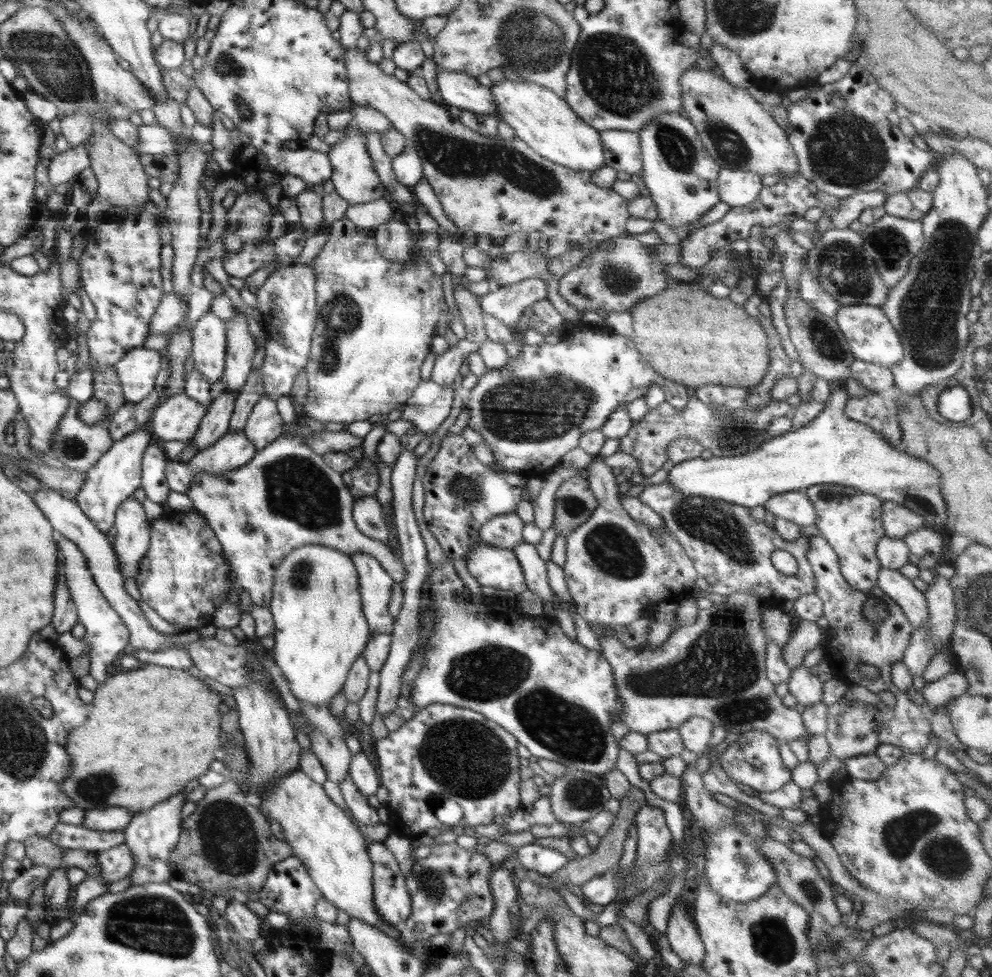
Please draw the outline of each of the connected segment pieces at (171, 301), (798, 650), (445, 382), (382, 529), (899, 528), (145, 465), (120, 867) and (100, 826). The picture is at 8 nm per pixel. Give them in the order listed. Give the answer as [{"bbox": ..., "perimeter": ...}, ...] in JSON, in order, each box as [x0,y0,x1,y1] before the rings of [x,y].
[{"bbox":[150,291,190,334],"perimeter":[[[174,291],[163,295],[154,316],[150,318],[150,334],[172,331],[189,312],[189,305],[190,302],[184,301]]]},{"bbox":[782,619,822,667],"perimeter":[[[800,619],[796,632],[784,646],[782,658],[791,667],[803,664],[804,654],[820,646],[822,634],[816,622]]]},{"bbox":[431,339,479,386],"perimeter":[[[460,339],[460,341],[449,347],[444,354],[436,357],[431,378],[440,384],[440,386],[451,386],[452,382],[456,378],[464,357],[470,356],[472,353],[479,350],[479,345],[469,342],[466,339]]]},{"bbox":[353,494,400,548],"perimeter":[[[375,494],[356,497],[353,506],[353,519],[356,523],[356,527],[358,527],[358,530],[362,532],[364,536],[368,536],[368,538],[372,538],[374,540],[382,541],[384,544],[394,543],[394,545],[398,545],[398,548],[400,548],[399,544],[396,544],[396,541],[398,540],[394,540],[394,534],[390,532],[388,526],[385,523],[383,508],[381,507],[380,502],[376,498]]]},{"bbox":[882,501,924,539],"perimeter":[[[890,501],[882,506],[882,520],[885,536],[890,538],[903,539],[924,527],[924,518],[920,514]]]},{"bbox":[141,445,171,504],"perimeter":[[[148,445],[141,461],[141,488],[146,491],[148,500],[159,504],[166,502],[171,491],[164,474],[167,459],[164,449]]]},{"bbox":[96,842,136,885],"perimeter":[[[125,842],[96,853],[96,859],[100,861],[100,874],[97,877],[107,885],[129,876],[136,864],[133,851]]]},{"bbox":[82,806,133,831],"perimeter":[[[120,806],[87,810],[83,816],[82,827],[96,831],[122,830],[132,819],[133,813]]]}]

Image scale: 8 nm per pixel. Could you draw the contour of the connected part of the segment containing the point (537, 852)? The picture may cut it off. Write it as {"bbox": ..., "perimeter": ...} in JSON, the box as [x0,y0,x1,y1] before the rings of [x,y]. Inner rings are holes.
{"bbox":[517,843,570,874],"perimeter":[[[535,843],[517,848],[517,864],[540,874],[552,874],[566,866],[568,862],[570,862],[568,856],[556,848],[546,848]]]}

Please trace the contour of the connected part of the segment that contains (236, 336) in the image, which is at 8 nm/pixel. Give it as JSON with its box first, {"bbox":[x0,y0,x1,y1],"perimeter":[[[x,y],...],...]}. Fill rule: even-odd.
{"bbox":[224,309,257,390],"perimeter":[[[236,309],[236,315],[225,320],[227,350],[224,374],[225,388],[240,390],[244,387],[248,373],[252,371],[252,360],[257,351],[256,342],[250,334],[246,316]]]}

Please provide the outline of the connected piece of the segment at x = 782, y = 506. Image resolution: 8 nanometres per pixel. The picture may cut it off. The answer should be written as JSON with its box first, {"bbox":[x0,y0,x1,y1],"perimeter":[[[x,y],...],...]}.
{"bbox":[763,490,816,526],"perimeter":[[[804,490],[789,491],[782,494],[776,494],[763,506],[778,516],[800,526],[812,526],[816,524],[816,510],[810,498],[806,496]]]}

